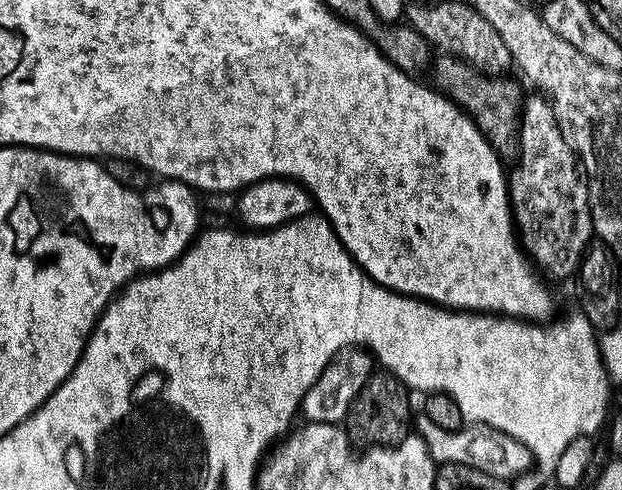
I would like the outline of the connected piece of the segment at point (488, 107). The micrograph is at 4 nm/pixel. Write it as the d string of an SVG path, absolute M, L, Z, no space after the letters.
M454 56L436 57L429 74L435 77L434 89L438 93L446 94L474 120L476 128L495 150L495 155L504 163L514 163L519 156L520 118L523 114L525 91L523 92L511 76L485 74L462 58Z

